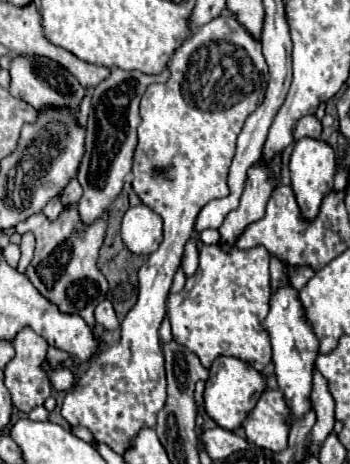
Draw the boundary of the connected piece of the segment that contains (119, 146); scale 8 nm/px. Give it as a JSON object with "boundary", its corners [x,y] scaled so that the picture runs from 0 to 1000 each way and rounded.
{"boundary":[[[320,149],[314,166],[291,175],[269,192],[263,209],[263,235],[251,248],[251,291],[246,291],[246,330],[223,369],[223,390],[240,407],[240,420],[223,438],[223,459],[240,485],[263,485],[280,468],[291,468],[320,433],[349,416],[354,381],[377,364],[383,325],[394,313],[389,278],[400,269],[400,244],[394,226],[406,213],[406,200],[423,183],[474,175],[486,166],[486,153],[469,149],[457,162],[394,162],[394,153],[354,153],[354,149]]]}

